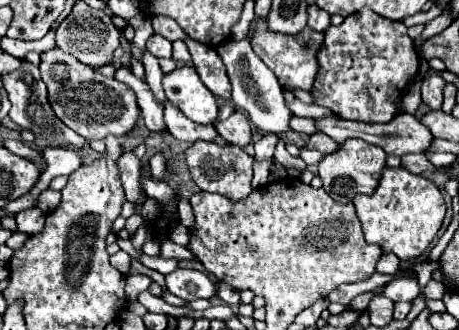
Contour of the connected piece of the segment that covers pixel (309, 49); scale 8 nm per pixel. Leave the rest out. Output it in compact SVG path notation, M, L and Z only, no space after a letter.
M254 17L250 23L250 45L254 49L254 53L258 53L258 57L262 57L262 61L266 61L266 65L276 73L280 85L284 91L312 91L314 87L314 79L318 75L318 59L316 53L324 43L324 35L310 29L308 25L298 33L298 35L286 35L286 33L276 33L268 29L266 17Z

